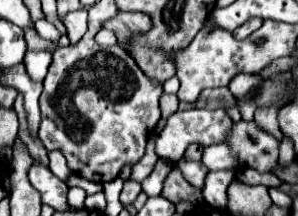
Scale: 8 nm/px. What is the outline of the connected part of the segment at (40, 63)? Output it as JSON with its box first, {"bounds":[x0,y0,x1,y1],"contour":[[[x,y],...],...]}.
{"bounds":[24,51,52,81],"contour":[[[26,51],[24,65],[26,65],[30,77],[34,77],[36,81],[44,81],[50,63],[52,63],[50,51]]]}

